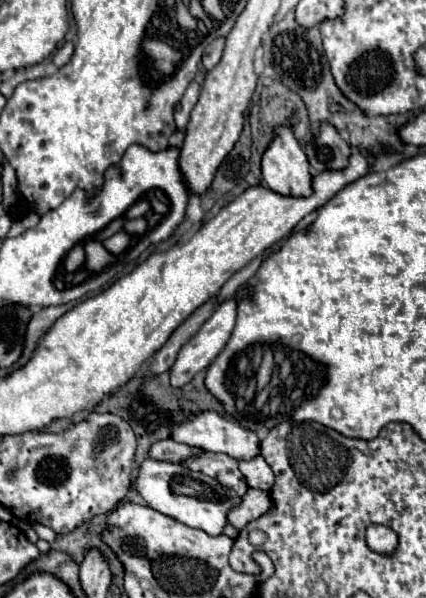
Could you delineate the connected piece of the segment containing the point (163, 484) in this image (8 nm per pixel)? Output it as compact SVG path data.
M145 459L141 463L139 475L135 481L135 489L137 489L137 495L149 507L161 511L163 515L175 517L177 521L181 521L189 527L203 529L207 535L211 536L221 535L223 527L227 525L227 513L241 503L241 497L239 497L239 501L235 501L235 497L231 497L231 493L227 493L227 489L223 489L223 485L219 485L219 481L211 481L211 477L203 477L203 473L191 473L191 469L183 469L183 465L179 465L179 463L165 463L165 461L151 461L151 459Z

